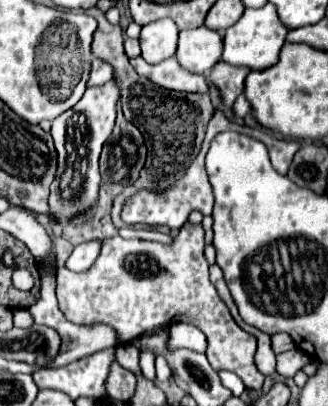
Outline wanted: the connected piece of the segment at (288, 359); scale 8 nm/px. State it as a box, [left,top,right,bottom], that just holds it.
[276,349,312,377]

